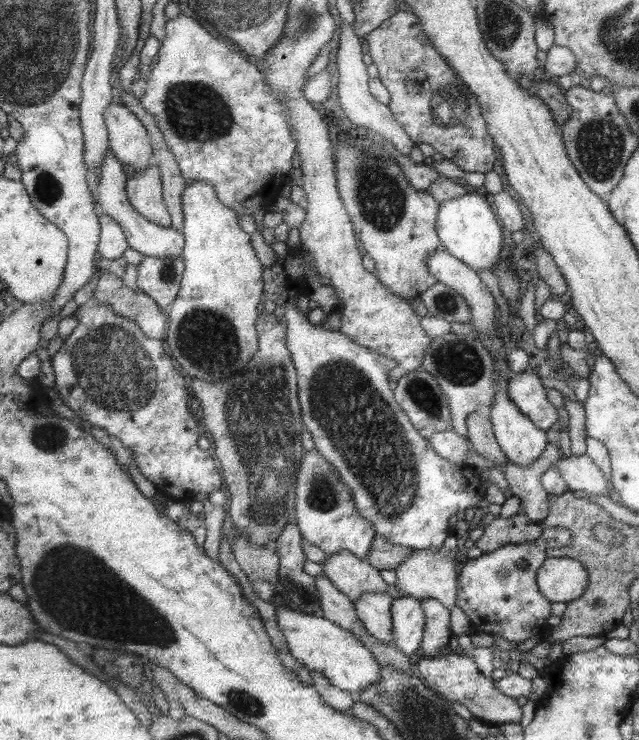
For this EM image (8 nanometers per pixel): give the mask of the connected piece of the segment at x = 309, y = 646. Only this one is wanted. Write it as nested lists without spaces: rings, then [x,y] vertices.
[[[275,607],[275,623],[283,634],[289,654],[309,673],[323,675],[333,686],[356,695],[364,686],[379,679],[380,666],[365,644],[347,630],[325,618]]]

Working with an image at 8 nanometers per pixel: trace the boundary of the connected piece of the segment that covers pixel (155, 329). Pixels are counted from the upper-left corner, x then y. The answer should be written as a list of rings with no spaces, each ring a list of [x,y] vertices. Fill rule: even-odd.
[[[107,269],[101,270],[101,275],[97,276],[96,286],[93,297],[109,305],[119,316],[137,323],[147,338],[163,340],[167,333],[166,311],[160,309],[154,299],[143,293],[133,293]]]

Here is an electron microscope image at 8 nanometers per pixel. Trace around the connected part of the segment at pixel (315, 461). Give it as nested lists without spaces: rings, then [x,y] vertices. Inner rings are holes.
[[[314,448],[303,457],[302,469],[298,470],[294,509],[295,522],[302,538],[327,556],[346,550],[364,560],[370,552],[374,527],[355,510],[350,490],[339,478],[338,471],[331,468],[330,463]]]

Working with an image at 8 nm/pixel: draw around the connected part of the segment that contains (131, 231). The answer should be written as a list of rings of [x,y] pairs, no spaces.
[[[110,150],[105,153],[103,163],[99,165],[100,176],[95,186],[95,204],[100,214],[109,215],[122,228],[129,248],[137,251],[145,257],[171,259],[180,258],[185,245],[185,238],[182,232],[172,229],[170,226],[165,228],[149,222],[138,213],[126,199],[126,183],[129,178],[124,173],[121,162],[111,155]]]

